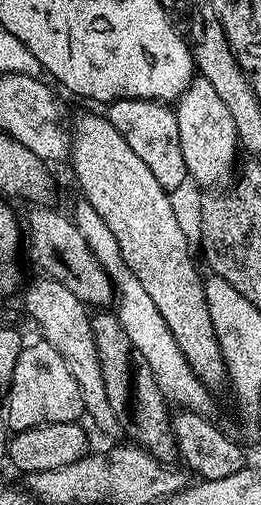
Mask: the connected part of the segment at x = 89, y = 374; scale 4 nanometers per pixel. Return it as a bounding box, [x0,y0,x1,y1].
[24,275,123,438]

